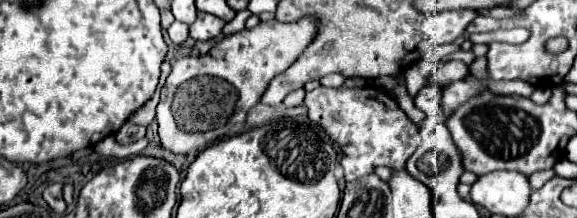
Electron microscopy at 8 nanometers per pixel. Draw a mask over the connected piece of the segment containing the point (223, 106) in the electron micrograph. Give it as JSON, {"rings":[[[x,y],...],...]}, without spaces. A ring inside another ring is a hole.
{"rings":[[[277,19],[271,21],[261,21],[255,29],[243,29],[239,33],[233,33],[219,41],[207,55],[201,57],[183,57],[177,59],[171,67],[171,73],[161,89],[161,101],[157,105],[157,123],[159,123],[159,139],[161,147],[171,151],[171,153],[181,153],[187,155],[189,151],[195,149],[205,149],[207,145],[215,143],[217,139],[229,135],[229,131],[237,125],[243,123],[249,109],[261,99],[265,93],[269,81],[285,71],[311,43],[315,37],[315,19],[299,19],[299,23],[279,23]],[[175,115],[193,115],[195,117],[195,129],[189,131],[181,127],[175,119]]]}

